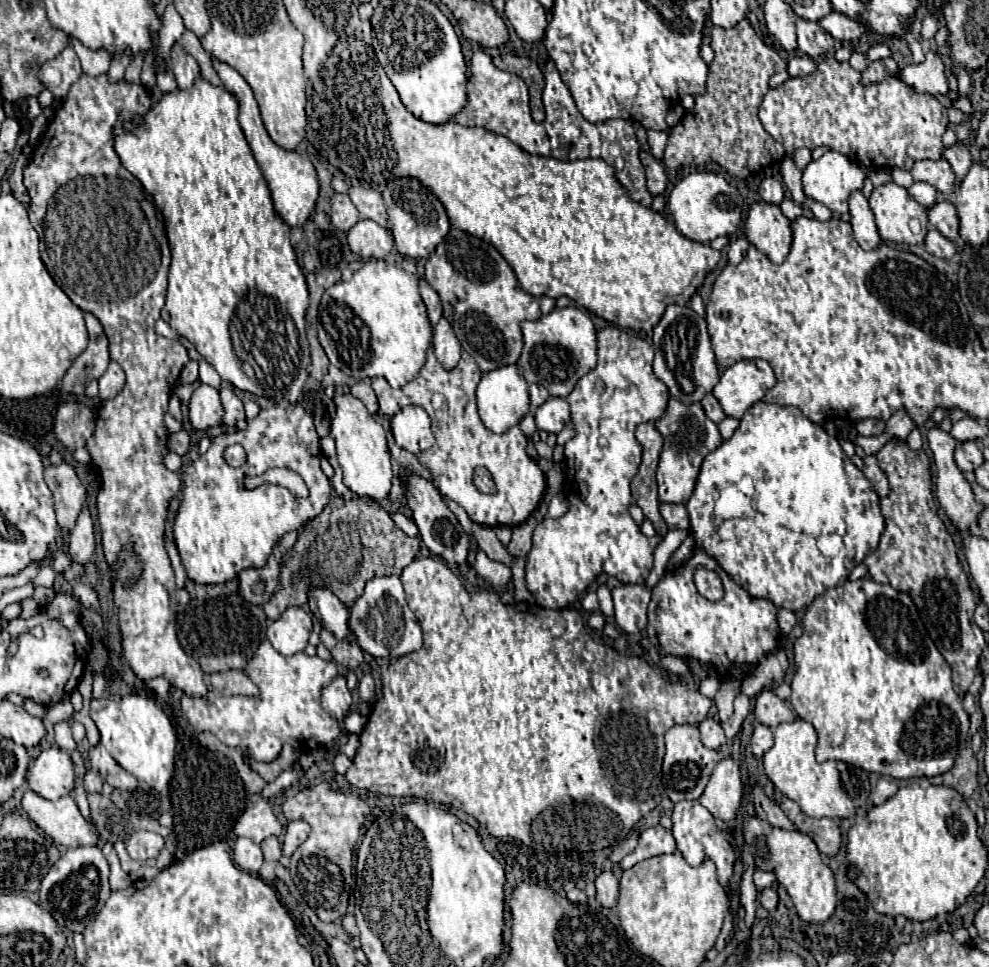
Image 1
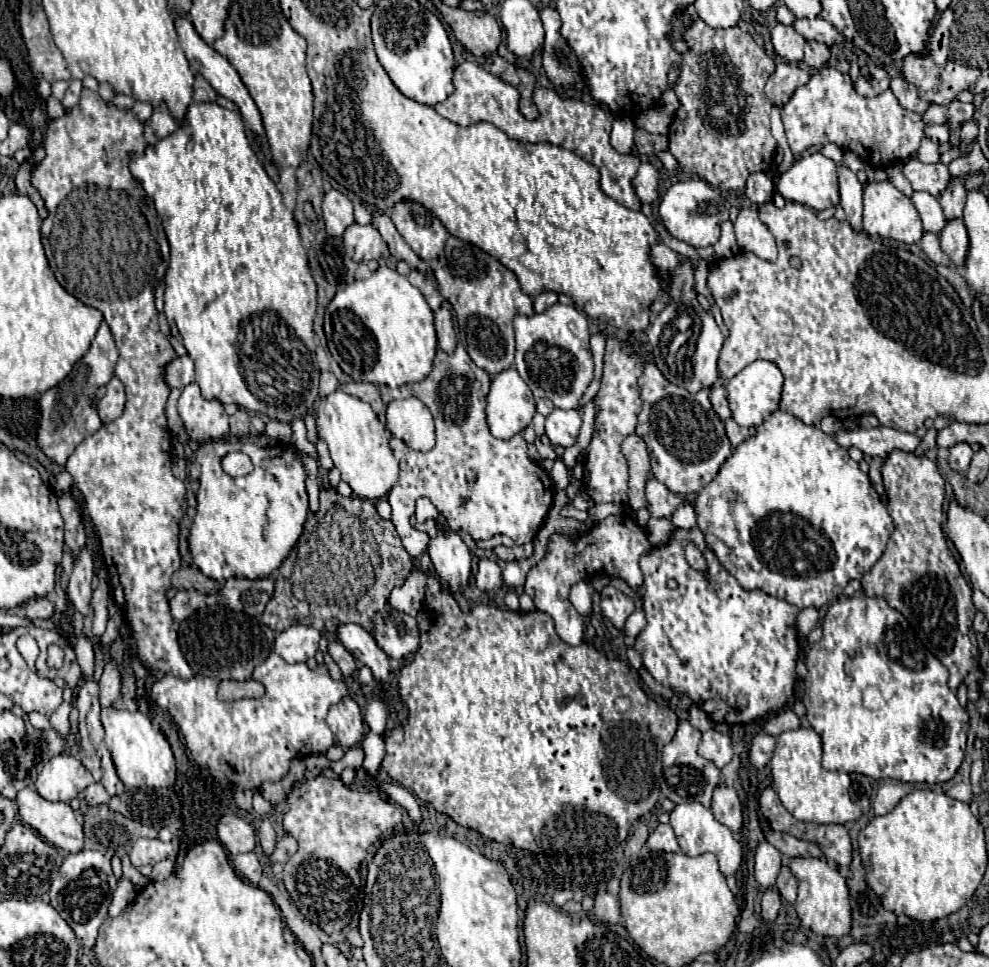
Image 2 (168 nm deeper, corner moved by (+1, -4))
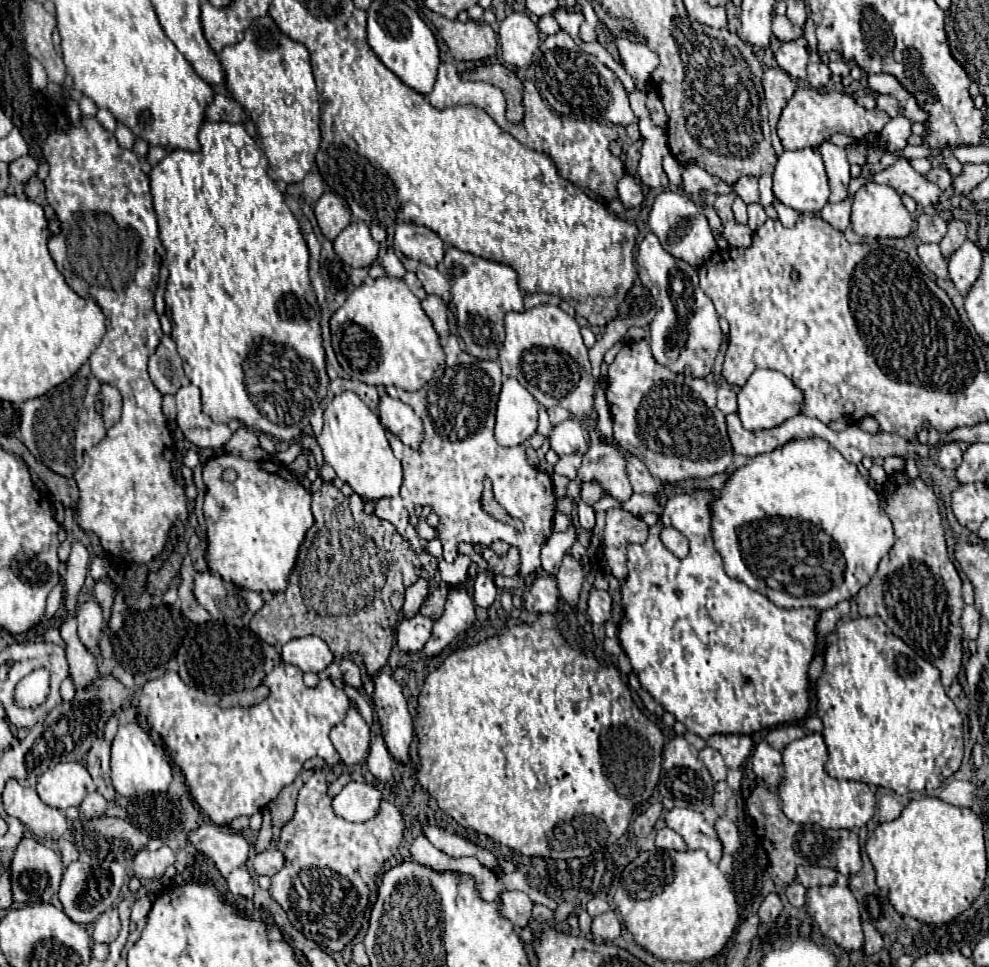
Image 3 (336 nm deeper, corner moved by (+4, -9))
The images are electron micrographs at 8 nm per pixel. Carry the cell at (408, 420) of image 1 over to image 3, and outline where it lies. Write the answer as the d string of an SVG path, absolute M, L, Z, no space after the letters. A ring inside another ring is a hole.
M384 395L378 405L378 417L382 425L392 431L406 447L414 451L420 449L420 443L424 439L424 425L410 405Z

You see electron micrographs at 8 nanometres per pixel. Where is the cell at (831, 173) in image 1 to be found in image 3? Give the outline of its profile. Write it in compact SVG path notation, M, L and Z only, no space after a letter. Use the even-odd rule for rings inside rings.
M806 147L802 151L784 151L778 157L776 169L774 169L774 195L788 207L800 211L800 213L818 213L830 197L828 177L824 171L824 161L818 149Z

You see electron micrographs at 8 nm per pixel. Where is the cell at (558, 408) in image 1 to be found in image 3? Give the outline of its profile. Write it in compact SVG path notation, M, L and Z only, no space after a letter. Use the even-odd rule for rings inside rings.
M566 419L558 425L554 425L550 433L550 447L558 455L570 455L570 453L584 453L588 449L586 439L584 439L584 429L578 419Z

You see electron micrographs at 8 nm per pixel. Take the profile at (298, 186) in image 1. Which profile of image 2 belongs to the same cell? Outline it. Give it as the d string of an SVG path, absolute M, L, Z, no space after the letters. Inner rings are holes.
M177 12L177 14L175 14L175 30L177 30L177 36L179 36L179 44L181 44L185 56L187 56L187 60L189 60L189 64L191 64L191 70L193 70L195 74L201 74L201 76L215 88L217 94L221 94L223 98L227 98L227 100L231 100L231 102L235 102L235 104L239 106L247 130L251 130L251 132L255 132L255 134L259 136L259 140L261 140L261 144L263 144L263 150L265 150L265 154L267 154L269 150L267 150L267 140L265 140L265 132L263 132L261 114L259 114L259 110L257 110L253 98L249 96L245 84L241 82L237 70L235 70L235 68L229 64L229 60L223 58L215 48L211 48L209 44L203 42L203 38L195 32L193 22L189 22L189 16L187 16L185 12Z

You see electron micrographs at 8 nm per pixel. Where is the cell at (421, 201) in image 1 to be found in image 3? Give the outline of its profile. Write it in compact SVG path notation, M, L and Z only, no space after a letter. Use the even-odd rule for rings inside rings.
M400 223L394 231L394 247L406 257L436 267L444 257L444 241L428 227L416 223Z

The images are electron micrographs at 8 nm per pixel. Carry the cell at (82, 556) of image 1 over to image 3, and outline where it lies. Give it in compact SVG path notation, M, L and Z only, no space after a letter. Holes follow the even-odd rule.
M94 599L80 603L78 607L78 637L90 649L98 645L98 635L104 629L102 611Z

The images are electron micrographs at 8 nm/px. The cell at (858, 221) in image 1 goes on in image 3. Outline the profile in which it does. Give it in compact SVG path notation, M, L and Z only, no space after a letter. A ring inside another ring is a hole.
M824 141L820 145L820 153L826 163L826 173L828 173L828 181L830 181L830 189L832 189L830 201L832 203L846 201L848 185L850 185L850 165L846 159L846 149Z

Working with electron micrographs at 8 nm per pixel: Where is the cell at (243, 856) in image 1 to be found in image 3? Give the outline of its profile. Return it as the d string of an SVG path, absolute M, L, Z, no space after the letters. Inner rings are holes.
M238 867L234 869L228 877L228 889L232 895L240 895L246 899L252 899L254 895L254 877L250 875L250 871L246 867Z

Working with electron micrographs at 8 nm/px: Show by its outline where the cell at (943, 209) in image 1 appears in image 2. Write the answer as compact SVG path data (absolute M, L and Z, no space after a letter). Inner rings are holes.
M949 220L939 240L941 240L941 248L945 250L945 254L949 254L951 262L957 268L961 268L965 264L965 254L969 252L969 236L965 234L963 220Z

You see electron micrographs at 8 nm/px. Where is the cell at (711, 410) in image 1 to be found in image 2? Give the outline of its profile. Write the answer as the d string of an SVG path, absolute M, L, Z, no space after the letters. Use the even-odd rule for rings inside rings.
M717 382L711 388L711 404L713 410L719 414L721 420L731 418L731 410L729 410L729 402L727 402L727 394L725 394L725 382Z

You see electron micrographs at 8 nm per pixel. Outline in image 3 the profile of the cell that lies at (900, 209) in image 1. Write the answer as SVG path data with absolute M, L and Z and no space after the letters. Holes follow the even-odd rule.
M868 183L858 193L854 195L852 201L852 217L850 223L854 231L862 237L894 237L894 239L904 239L912 235L912 217L906 211L906 207L900 201L900 195L888 187L888 185L878 185L878 183Z

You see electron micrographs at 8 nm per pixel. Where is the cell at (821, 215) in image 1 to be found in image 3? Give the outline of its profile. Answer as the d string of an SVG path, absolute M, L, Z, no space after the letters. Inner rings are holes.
M850 201L842 203L828 203L822 211L820 217L828 221L832 227L838 227L838 231L844 231L850 225Z

